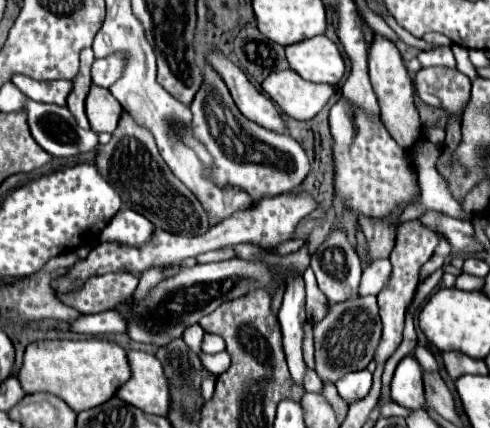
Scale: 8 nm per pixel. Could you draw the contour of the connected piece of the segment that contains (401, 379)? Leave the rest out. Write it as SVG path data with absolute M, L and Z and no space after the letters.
M414 354L404 356L394 372L392 378L392 400L400 406L418 410L424 408L424 380L422 380L422 366L414 358Z

